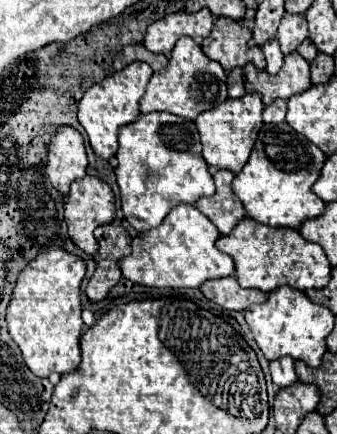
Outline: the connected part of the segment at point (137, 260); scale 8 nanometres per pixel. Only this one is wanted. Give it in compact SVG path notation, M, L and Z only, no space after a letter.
M177 205L163 225L133 237L133 253L123 257L117 265L125 279L143 287L199 289L209 279L221 279L235 273L233 259L215 247L219 237L221 233L201 211L191 205Z

